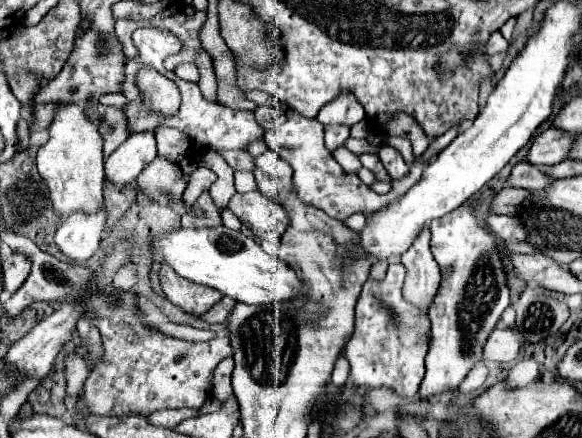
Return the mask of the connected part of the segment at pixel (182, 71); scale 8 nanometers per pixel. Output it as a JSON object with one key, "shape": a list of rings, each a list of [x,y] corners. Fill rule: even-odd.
{"shape":[[[180,65],[174,73],[176,73],[180,79],[190,81],[190,83],[198,83],[198,79],[200,79],[198,67],[192,67],[192,65]]]}

